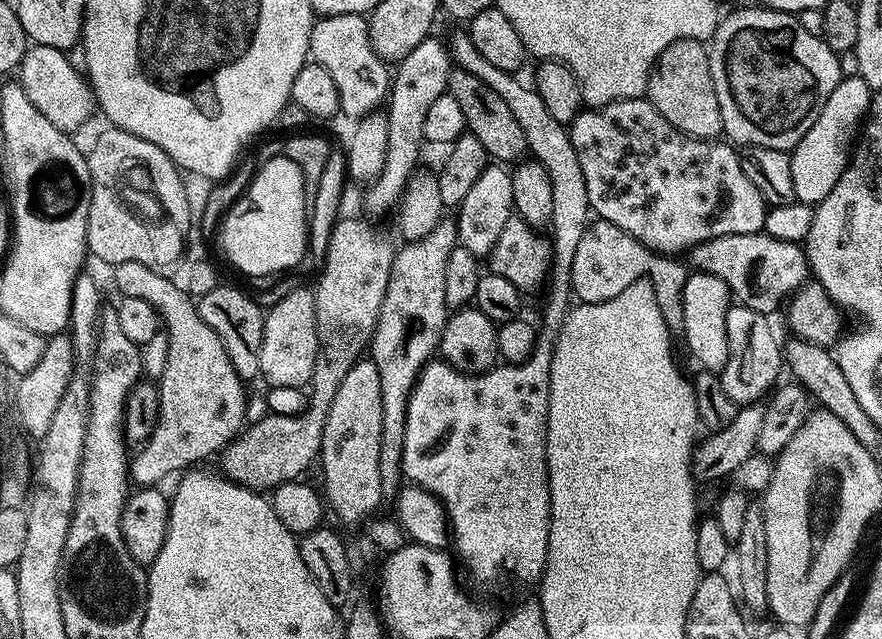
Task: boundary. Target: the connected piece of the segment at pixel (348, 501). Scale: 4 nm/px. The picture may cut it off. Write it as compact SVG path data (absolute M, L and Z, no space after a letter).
M361 358L356 365L342 378L338 386L338 394L334 394L334 402L330 402L328 416L324 419L322 446L318 457L318 468L324 471L324 488L322 496L327 507L344 524L360 524L373 515L372 512L382 504L382 474L379 470L380 451L382 450L382 378L378 374L378 366L370 358Z

